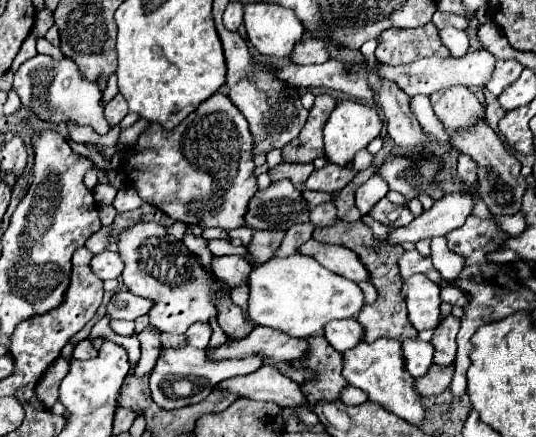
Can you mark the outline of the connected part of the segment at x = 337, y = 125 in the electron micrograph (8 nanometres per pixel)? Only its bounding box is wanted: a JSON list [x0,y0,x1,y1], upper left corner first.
[325,101,383,167]

